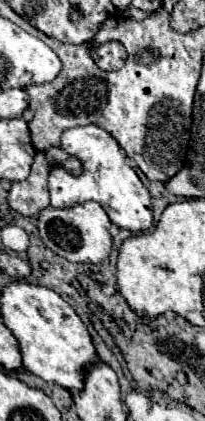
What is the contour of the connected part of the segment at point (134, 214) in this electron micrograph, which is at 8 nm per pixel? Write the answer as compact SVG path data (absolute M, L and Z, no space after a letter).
M95 124L75 126L61 134L61 150L81 160L83 172L79 176L73 176L63 166L53 166L53 170L49 172L51 206L69 208L85 200L95 200L103 206L103 210L115 226L131 232L145 232L151 228L151 194L143 186L135 170L129 164L125 164L125 154L121 152L121 146L109 132Z

